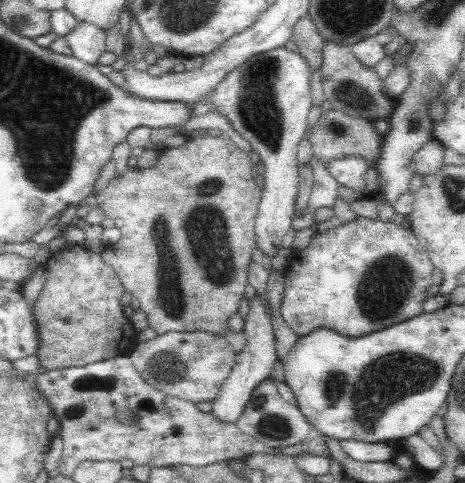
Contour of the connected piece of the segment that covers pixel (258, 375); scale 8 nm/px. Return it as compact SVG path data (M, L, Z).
M255 295L249 303L249 313L244 322L244 333L246 336L245 348L236 353L235 366L231 369L221 386L219 394L212 400L212 414L223 422L237 422L241 416L251 392L269 378L274 362L277 359L275 353L275 333L273 332L272 319L269 319L270 308L261 295Z

